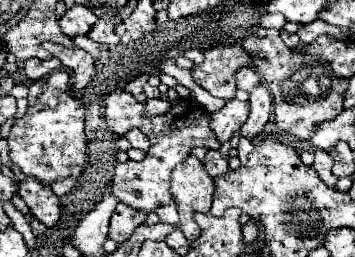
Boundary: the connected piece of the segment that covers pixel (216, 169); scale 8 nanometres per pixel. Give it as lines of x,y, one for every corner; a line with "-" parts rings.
208,151
202,163
204,163
204,169
208,171
210,177
218,177
228,171
228,159
224,159
218,151

